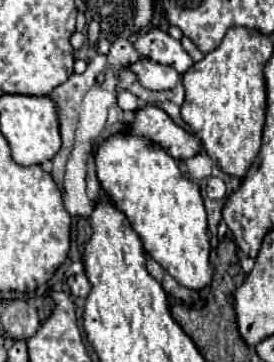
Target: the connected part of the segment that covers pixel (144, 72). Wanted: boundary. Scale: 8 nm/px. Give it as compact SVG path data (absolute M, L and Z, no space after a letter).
M141 57L137 63L129 63L127 71L133 71L139 77L141 85L145 89L151 89L151 91L173 89L177 79L179 79L179 73L173 67L155 63L155 61L147 59L147 57Z

